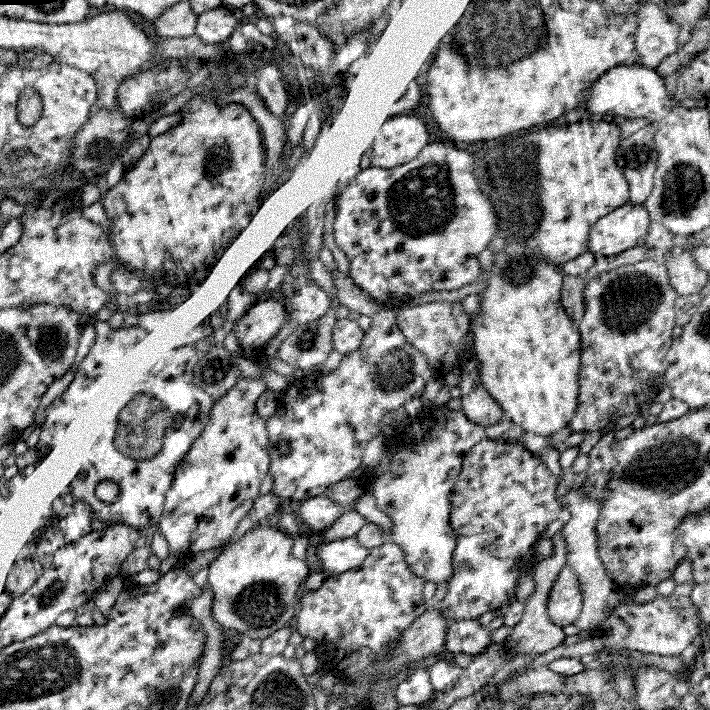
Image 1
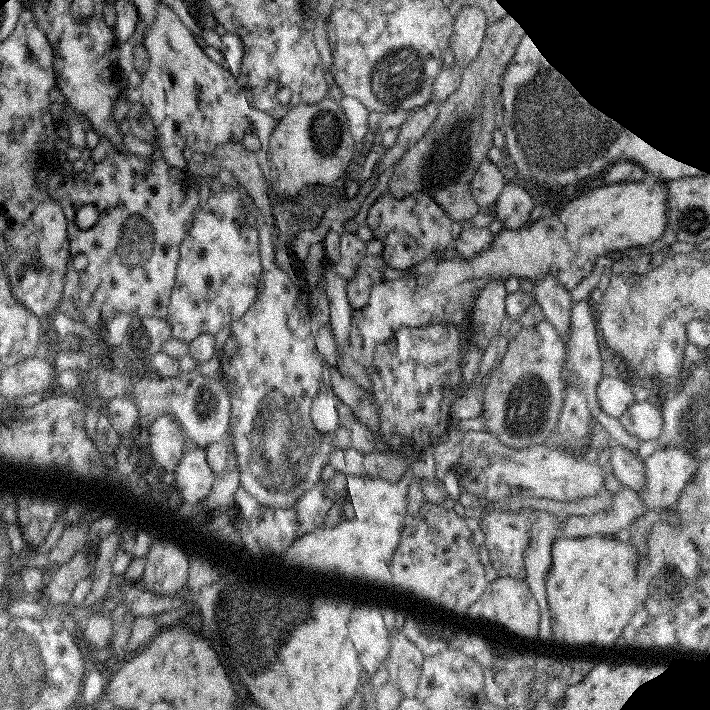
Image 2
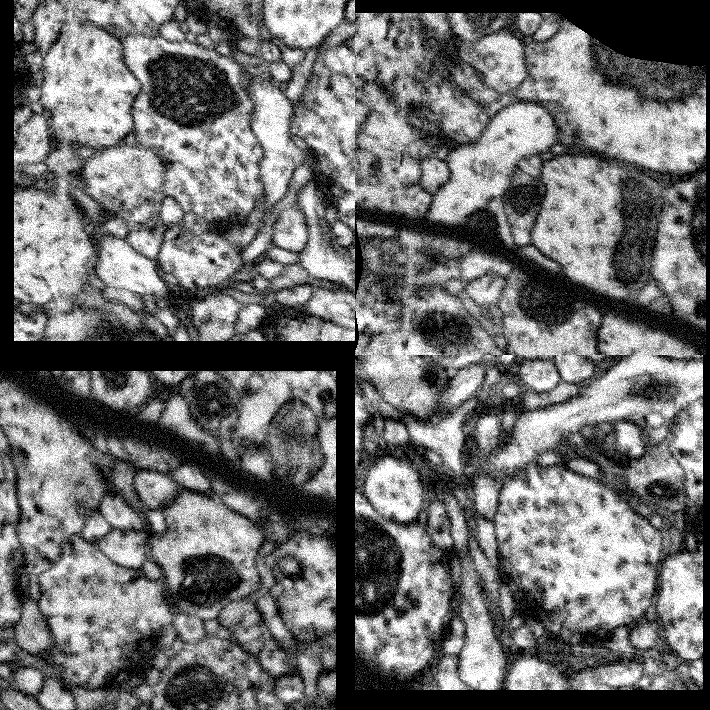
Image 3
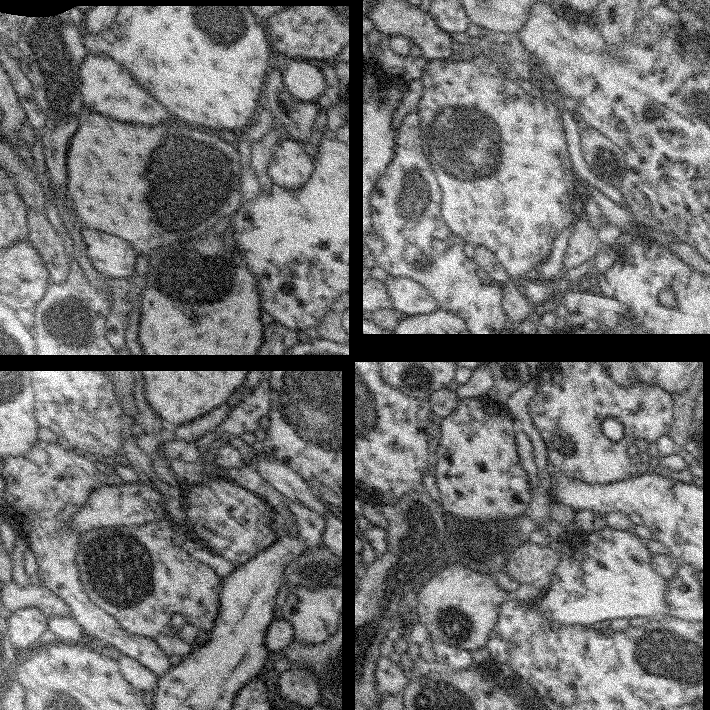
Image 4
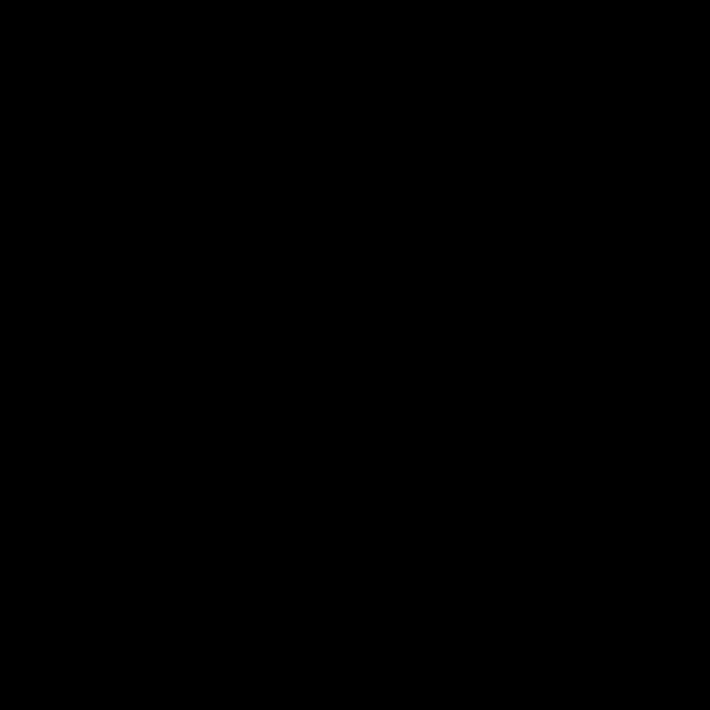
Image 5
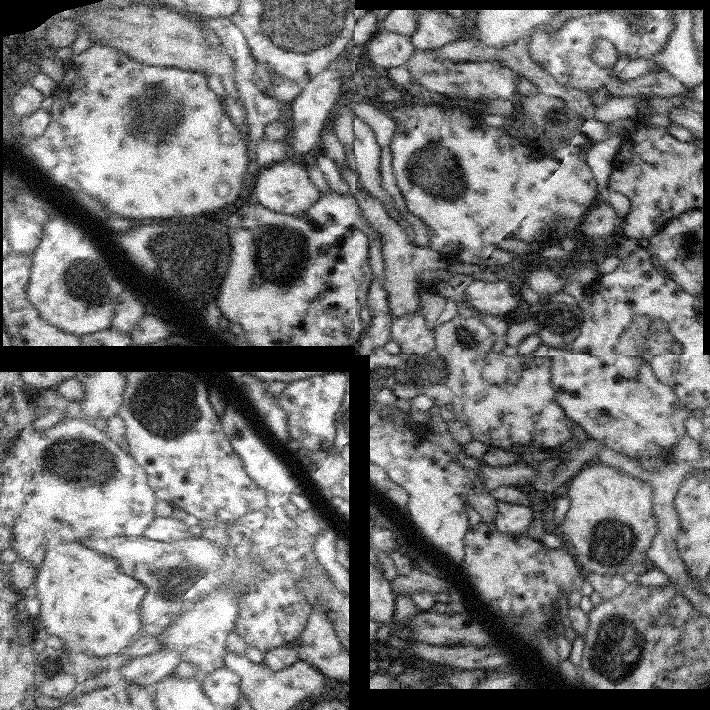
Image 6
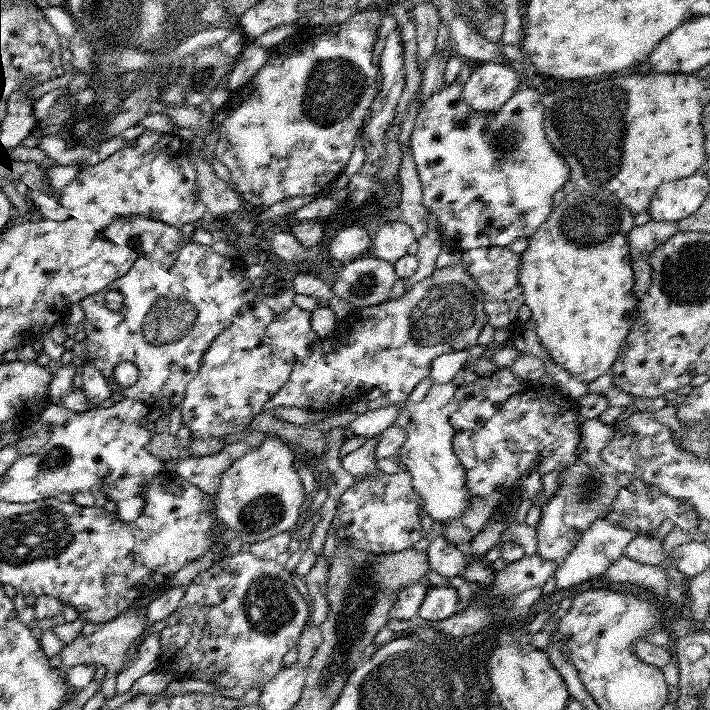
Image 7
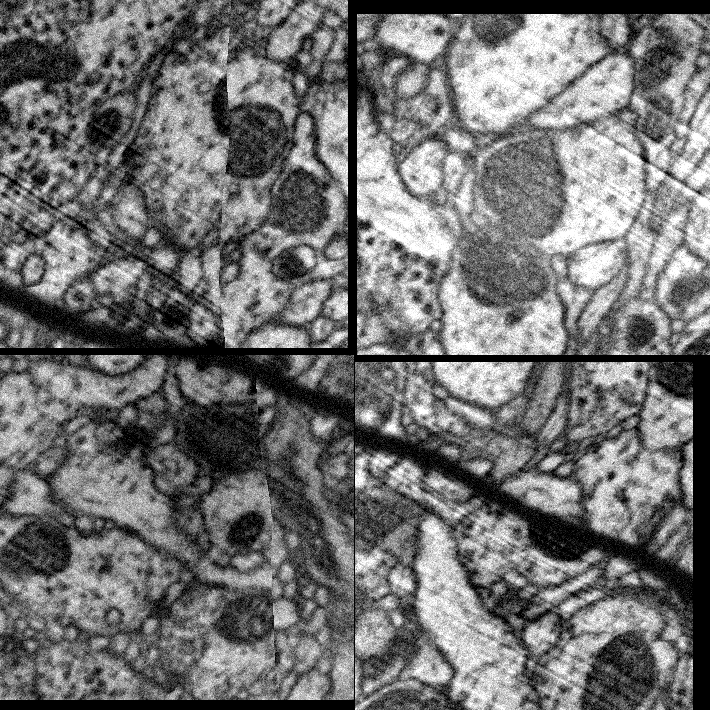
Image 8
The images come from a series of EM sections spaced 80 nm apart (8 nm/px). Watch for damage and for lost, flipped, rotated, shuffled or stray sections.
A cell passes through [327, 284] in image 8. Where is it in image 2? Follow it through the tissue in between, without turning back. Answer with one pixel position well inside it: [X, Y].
[168, 444]

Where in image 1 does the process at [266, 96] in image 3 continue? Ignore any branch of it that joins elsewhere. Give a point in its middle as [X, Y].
[598, 594]

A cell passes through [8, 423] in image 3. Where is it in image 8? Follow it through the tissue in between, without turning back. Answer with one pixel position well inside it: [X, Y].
[487, 681]

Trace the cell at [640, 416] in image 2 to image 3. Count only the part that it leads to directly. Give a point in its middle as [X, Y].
[147, 240]

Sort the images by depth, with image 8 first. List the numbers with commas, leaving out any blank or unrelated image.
8, 4, 2, 7, 6, 1, 3

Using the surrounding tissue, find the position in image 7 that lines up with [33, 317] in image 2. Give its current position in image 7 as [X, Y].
[176, 224]

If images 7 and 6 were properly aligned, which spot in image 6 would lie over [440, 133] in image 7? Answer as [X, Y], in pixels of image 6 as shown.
[347, 226]

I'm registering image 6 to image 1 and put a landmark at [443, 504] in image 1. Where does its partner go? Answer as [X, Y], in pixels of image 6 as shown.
[412, 503]

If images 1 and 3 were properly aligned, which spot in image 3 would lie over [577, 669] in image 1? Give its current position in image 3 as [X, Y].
[285, 298]

